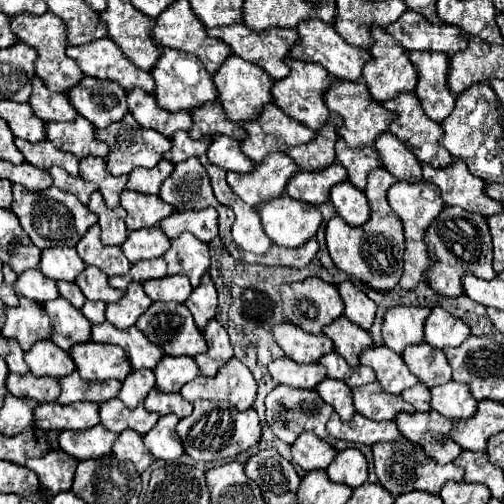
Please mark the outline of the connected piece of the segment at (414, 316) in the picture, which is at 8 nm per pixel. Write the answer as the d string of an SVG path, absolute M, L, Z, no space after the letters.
M395 306L387 310L383 320L383 340L385 344L401 354L407 346L423 342L423 326L429 316L429 308Z

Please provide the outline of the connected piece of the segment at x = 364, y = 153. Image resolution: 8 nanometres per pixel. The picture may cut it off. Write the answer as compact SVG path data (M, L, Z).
M339 138L339 142L335 144L335 152L337 152L337 162L343 164L349 174L349 182L359 190L367 188L367 174L371 170L383 166L379 162L379 152L373 146L365 146L361 150L351 150L343 142L343 138Z

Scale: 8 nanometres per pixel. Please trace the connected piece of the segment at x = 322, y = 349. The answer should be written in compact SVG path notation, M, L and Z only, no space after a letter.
M289 322L273 326L271 332L273 332L275 342L283 348L285 356L299 364L317 362L323 354L333 352L333 342L325 334L315 336Z

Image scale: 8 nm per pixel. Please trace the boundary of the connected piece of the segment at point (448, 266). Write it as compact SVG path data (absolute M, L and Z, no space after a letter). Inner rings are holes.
M445 206L443 212L427 228L425 244L427 244L431 260L433 260L433 266L427 272L427 282L441 296L451 298L451 296L463 294L463 288L461 288L463 274L473 274L483 280L493 280L497 276L491 266L491 262L493 262L491 234L487 228L487 220L481 214L473 214L463 208Z

